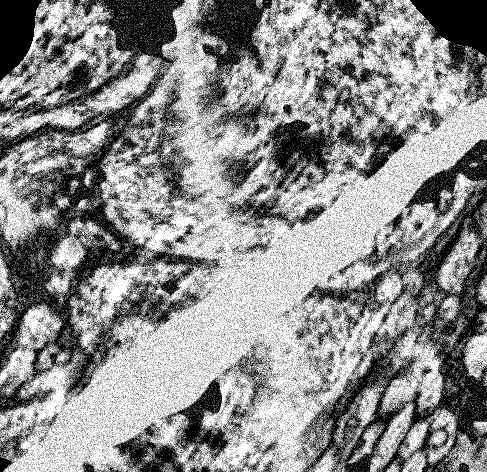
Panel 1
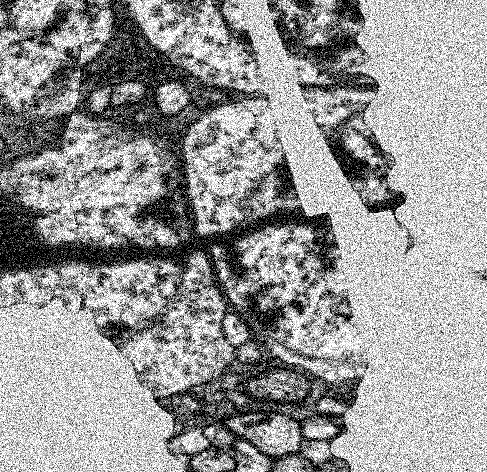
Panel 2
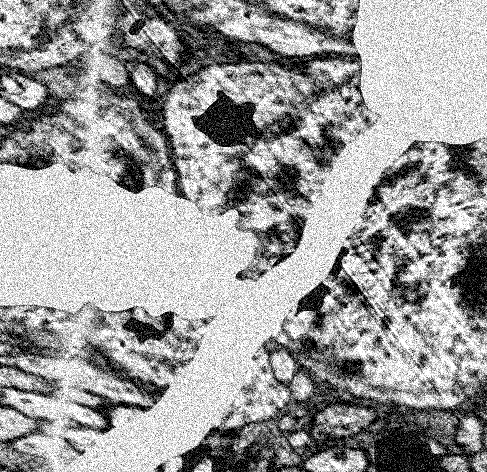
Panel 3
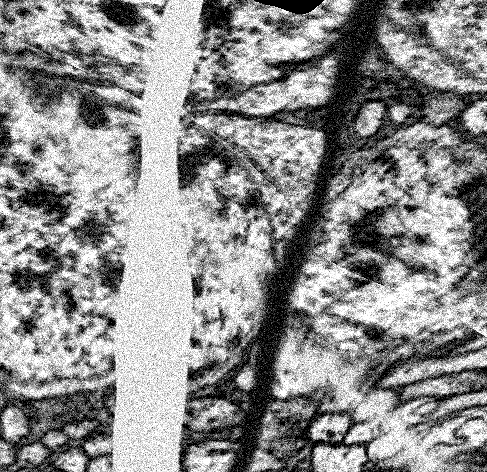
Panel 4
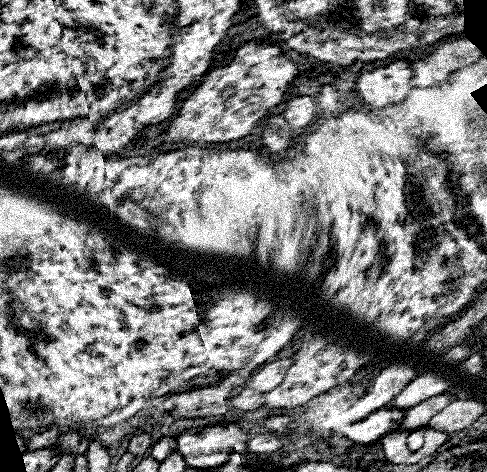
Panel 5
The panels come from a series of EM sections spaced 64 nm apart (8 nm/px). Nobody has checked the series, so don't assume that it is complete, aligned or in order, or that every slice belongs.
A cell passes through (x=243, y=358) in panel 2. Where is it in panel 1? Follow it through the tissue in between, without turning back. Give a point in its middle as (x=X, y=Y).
(x=414, y=279)

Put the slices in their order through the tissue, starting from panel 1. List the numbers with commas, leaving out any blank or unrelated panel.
1, 5, 3, 4, 2

